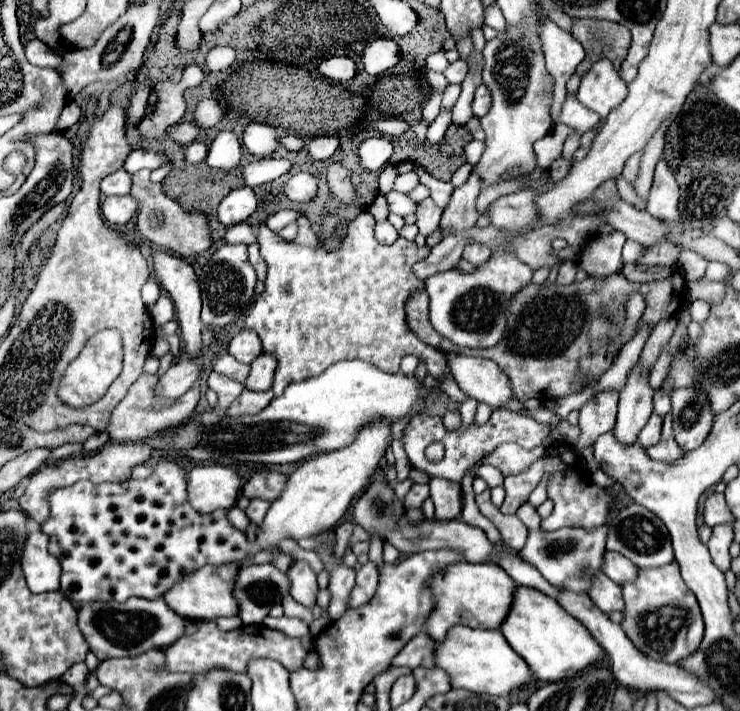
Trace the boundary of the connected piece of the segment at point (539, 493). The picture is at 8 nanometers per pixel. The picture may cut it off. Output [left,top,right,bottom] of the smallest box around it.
[528,474,550,506]

